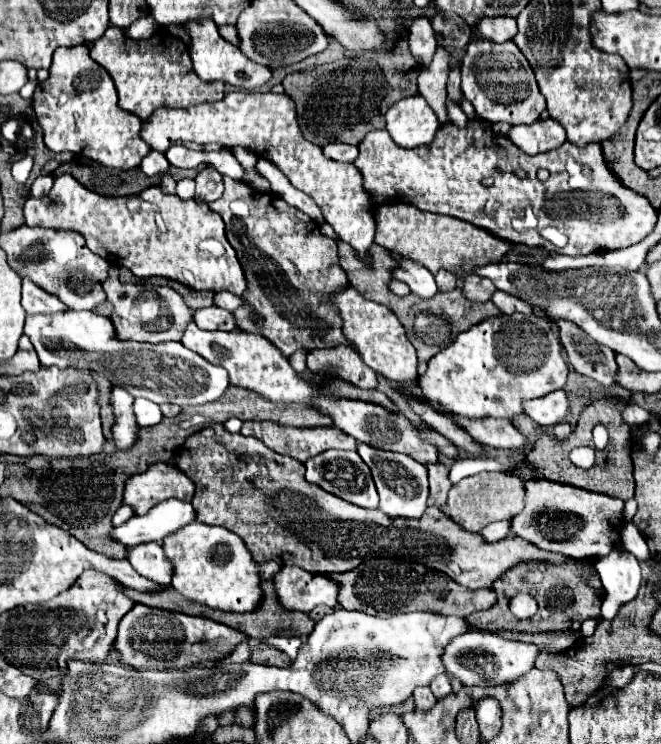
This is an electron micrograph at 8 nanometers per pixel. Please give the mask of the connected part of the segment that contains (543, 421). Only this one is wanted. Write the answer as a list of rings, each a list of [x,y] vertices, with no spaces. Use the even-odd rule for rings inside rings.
[[[556,390],[544,398],[524,402],[526,414],[540,426],[554,426],[568,418],[570,400],[564,390]]]

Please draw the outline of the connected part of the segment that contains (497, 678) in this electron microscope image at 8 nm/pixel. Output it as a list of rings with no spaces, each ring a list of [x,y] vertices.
[[[472,630],[448,642],[442,654],[442,662],[446,672],[456,676],[464,686],[496,686],[496,684],[510,684],[524,672],[532,670],[538,652],[540,648],[534,644],[512,642],[510,638],[504,638],[500,634]]]

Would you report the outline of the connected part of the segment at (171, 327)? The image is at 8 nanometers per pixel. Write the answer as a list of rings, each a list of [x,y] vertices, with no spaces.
[[[112,272],[108,282],[104,282],[104,292],[108,302],[114,304],[114,312],[110,314],[116,336],[140,342],[164,342],[164,340],[180,340],[184,336],[184,326],[192,322],[194,310],[182,300],[178,292],[170,286],[154,286],[154,284],[122,284],[118,280],[118,272]]]

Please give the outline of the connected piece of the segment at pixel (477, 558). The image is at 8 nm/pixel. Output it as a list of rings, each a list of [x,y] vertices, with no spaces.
[[[216,424],[216,428],[206,426],[204,430],[188,436],[182,450],[188,450],[190,454],[178,454],[174,458],[174,464],[196,484],[196,494],[192,498],[196,520],[206,524],[218,524],[238,534],[252,552],[256,564],[276,560],[280,566],[296,564],[308,572],[346,572],[354,566],[360,566],[368,558],[404,558],[424,564],[426,568],[440,570],[456,584],[476,590],[492,588],[492,582],[496,582],[496,578],[504,576],[508,570],[522,562],[544,562],[552,566],[574,566],[580,582],[596,590],[598,598],[604,596],[604,586],[600,582],[600,576],[596,574],[596,566],[592,560],[578,560],[564,554],[540,550],[532,546],[532,542],[524,542],[524,538],[516,536],[502,538],[500,542],[484,542],[480,534],[472,534],[456,526],[456,522],[452,522],[452,518],[448,518],[438,506],[426,508],[420,520],[390,518],[382,510],[366,510],[354,506],[336,498],[334,494],[328,494],[326,490],[320,490],[320,486],[312,486],[310,482],[306,482],[304,464],[300,460],[282,456],[252,436],[232,434],[222,424]]]

